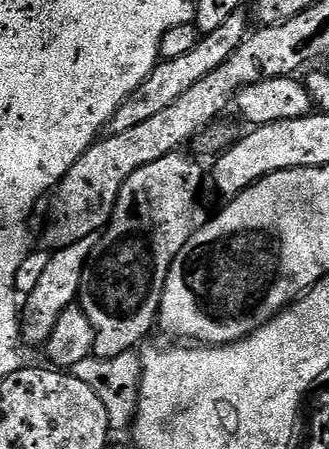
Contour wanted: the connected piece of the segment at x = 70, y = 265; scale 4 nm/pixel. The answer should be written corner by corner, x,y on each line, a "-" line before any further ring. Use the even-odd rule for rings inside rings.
91,235
79,239
74,245
66,245
51,252
52,260
42,273
42,281
34,285
34,289
26,297
25,303
28,304
25,307
23,304
22,307
22,339
25,344
47,344
50,333
54,333
54,324
58,321
58,317
62,317
62,309
77,302
84,269
88,266
89,259
96,253
97,242
97,236

